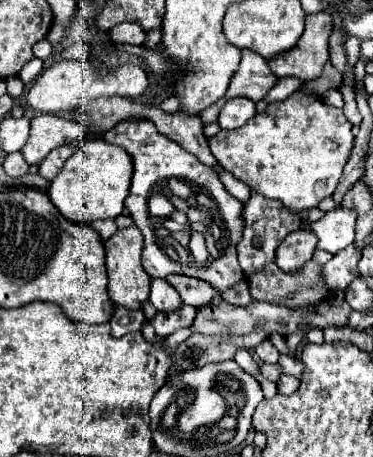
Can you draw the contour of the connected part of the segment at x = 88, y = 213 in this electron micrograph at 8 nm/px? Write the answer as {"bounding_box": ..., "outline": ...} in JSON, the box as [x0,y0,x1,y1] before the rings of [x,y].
{"bounding_box":[48,140,132,226],"outline":[[[88,140],[62,166],[60,174],[50,184],[48,196],[66,220],[90,226],[94,220],[108,220],[122,214],[130,178],[132,160],[122,148],[112,146],[106,140]]]}

